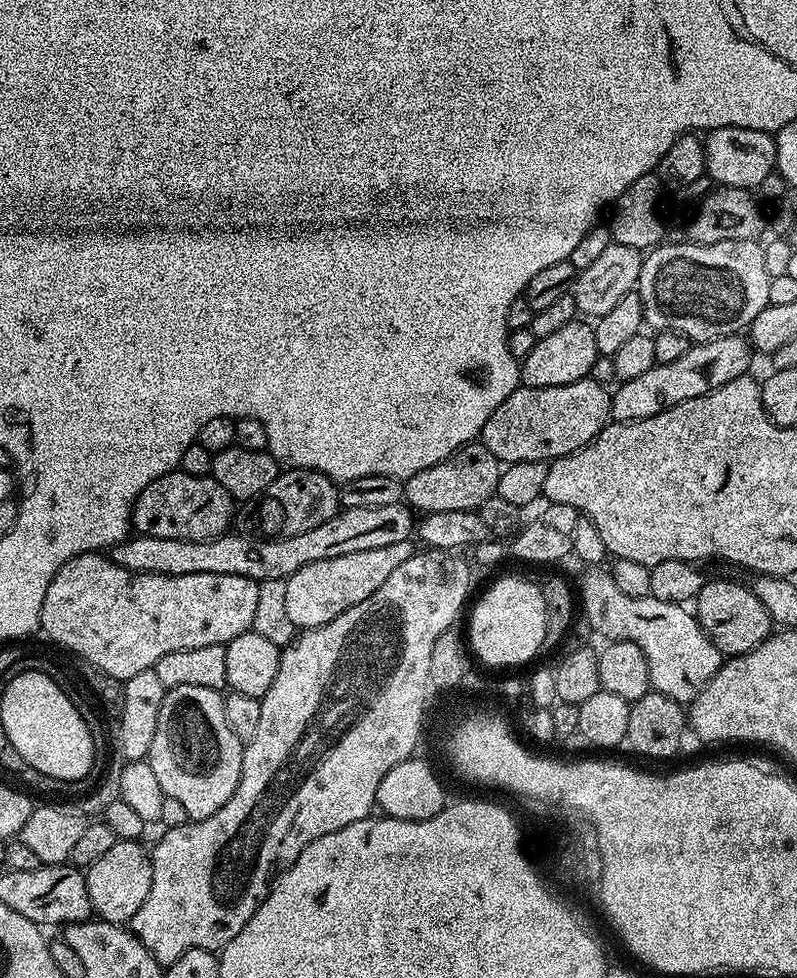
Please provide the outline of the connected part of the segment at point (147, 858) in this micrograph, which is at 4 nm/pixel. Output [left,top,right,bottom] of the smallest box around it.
[86,840,152,925]

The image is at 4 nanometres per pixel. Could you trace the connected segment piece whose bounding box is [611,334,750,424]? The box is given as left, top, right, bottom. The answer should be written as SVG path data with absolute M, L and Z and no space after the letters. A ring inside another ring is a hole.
M743 335L723 336L705 344L693 343L682 354L682 358L674 358L674 362L656 364L646 374L638 378L617 383L612 397L613 421L625 424L631 420L654 418L662 410L670 406L678 406L678 402L686 402L690 398L698 398L734 378L745 375L748 368L748 352L750 344Z

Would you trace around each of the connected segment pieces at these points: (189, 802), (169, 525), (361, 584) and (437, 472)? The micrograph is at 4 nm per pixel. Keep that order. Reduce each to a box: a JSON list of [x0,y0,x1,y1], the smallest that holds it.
[[146,686,244,821],[132,470,232,540],[286,539,417,628],[404,442,502,514]]

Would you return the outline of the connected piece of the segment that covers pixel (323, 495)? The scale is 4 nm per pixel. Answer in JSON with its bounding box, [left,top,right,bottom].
[256,468,340,537]

